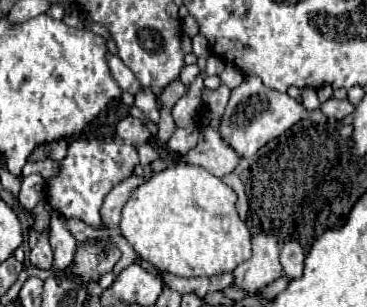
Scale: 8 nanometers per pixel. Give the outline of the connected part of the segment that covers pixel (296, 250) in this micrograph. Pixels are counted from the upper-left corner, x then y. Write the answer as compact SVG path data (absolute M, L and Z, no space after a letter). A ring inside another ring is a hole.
M288 240L282 248L282 254L280 254L280 262L282 262L282 268L286 272L288 278L296 280L304 274L304 248L296 242L296 240Z

